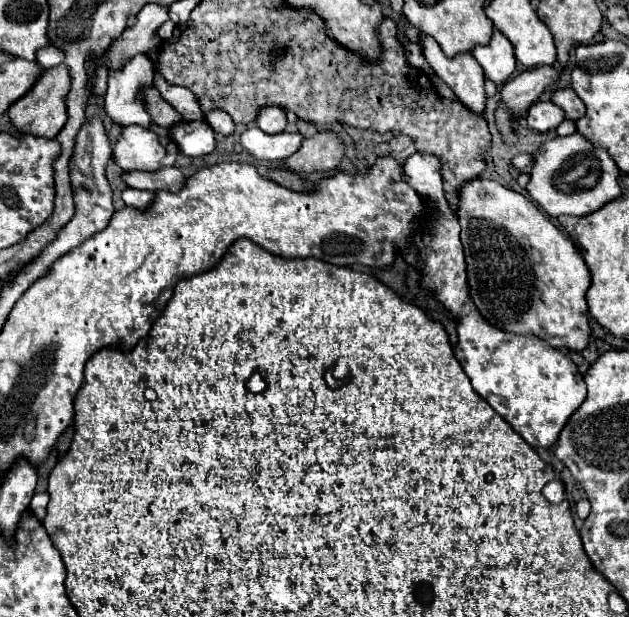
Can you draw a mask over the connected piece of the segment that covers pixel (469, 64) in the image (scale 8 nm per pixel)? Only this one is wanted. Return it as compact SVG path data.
M420 34L418 42L422 46L428 64L454 90L460 102L474 112L482 112L486 106L484 70L472 58L472 54L466 52L466 54L458 54L456 58L448 58L440 50L438 42L428 34Z

